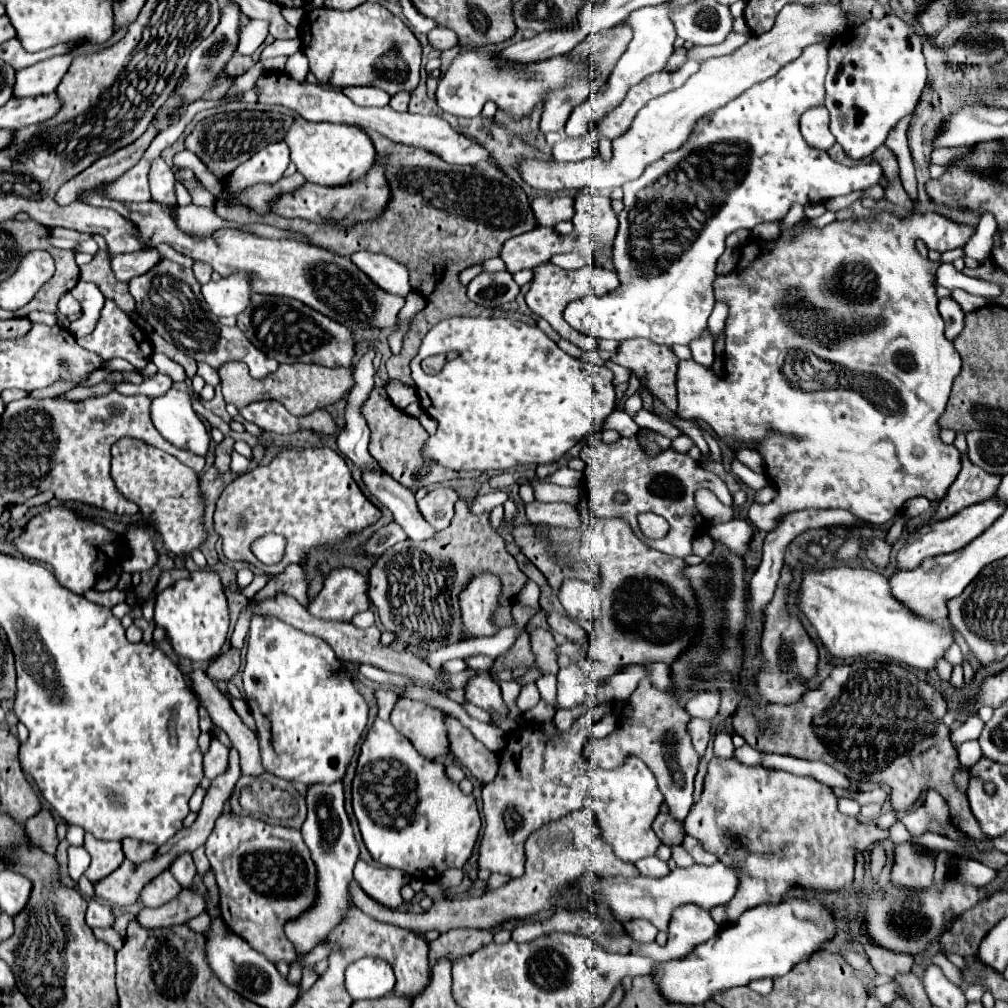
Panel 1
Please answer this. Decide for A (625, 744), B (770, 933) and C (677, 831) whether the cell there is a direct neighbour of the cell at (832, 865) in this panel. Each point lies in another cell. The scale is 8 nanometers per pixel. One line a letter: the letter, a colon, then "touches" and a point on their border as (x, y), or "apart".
A: touches (689, 811)
B: touches (754, 907)
C: touches (684, 828)

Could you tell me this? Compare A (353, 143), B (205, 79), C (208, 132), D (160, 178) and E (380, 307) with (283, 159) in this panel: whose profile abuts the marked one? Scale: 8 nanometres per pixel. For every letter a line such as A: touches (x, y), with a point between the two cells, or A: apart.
A: touches (288, 148)
B: apart
C: touches (253, 155)
D: apart
E: apart

